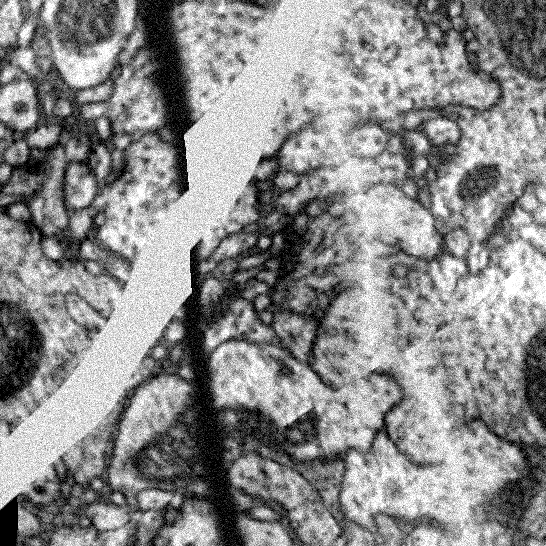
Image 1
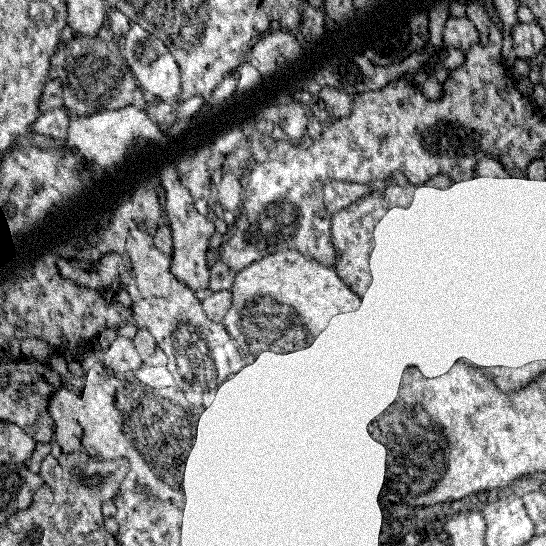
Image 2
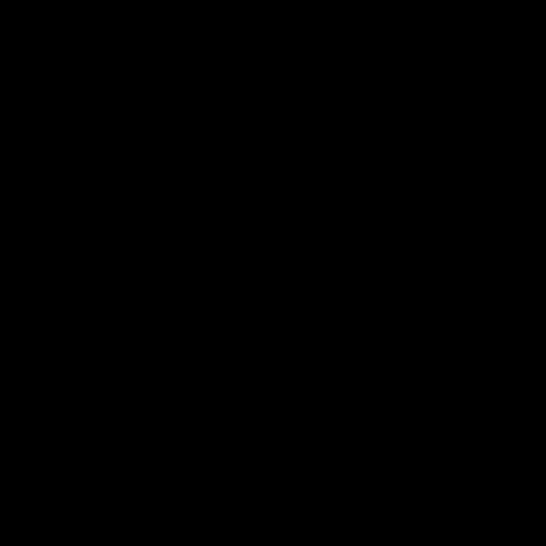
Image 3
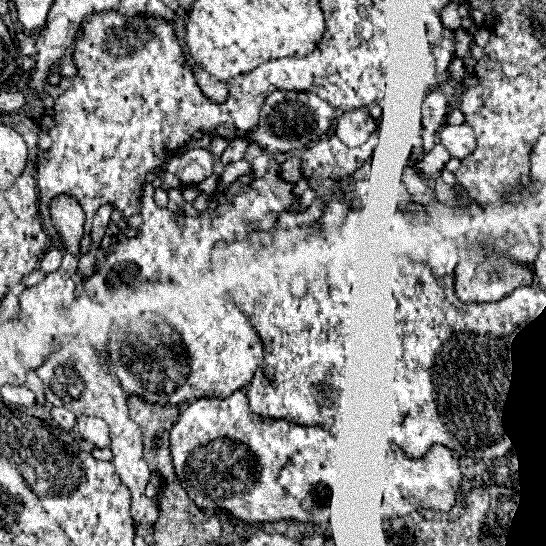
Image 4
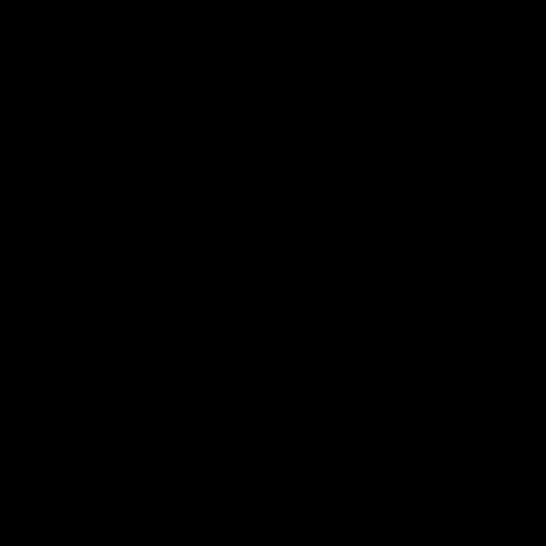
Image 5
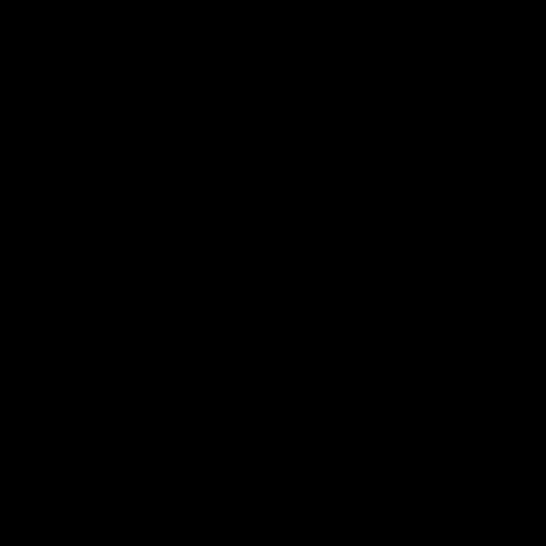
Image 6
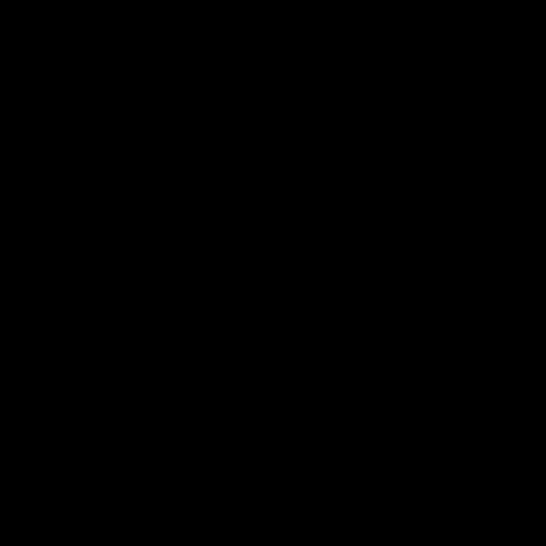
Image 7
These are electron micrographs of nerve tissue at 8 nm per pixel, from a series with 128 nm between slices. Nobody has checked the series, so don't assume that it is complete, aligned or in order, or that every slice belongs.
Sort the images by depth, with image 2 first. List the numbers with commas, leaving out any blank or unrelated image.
2, 4, 1

